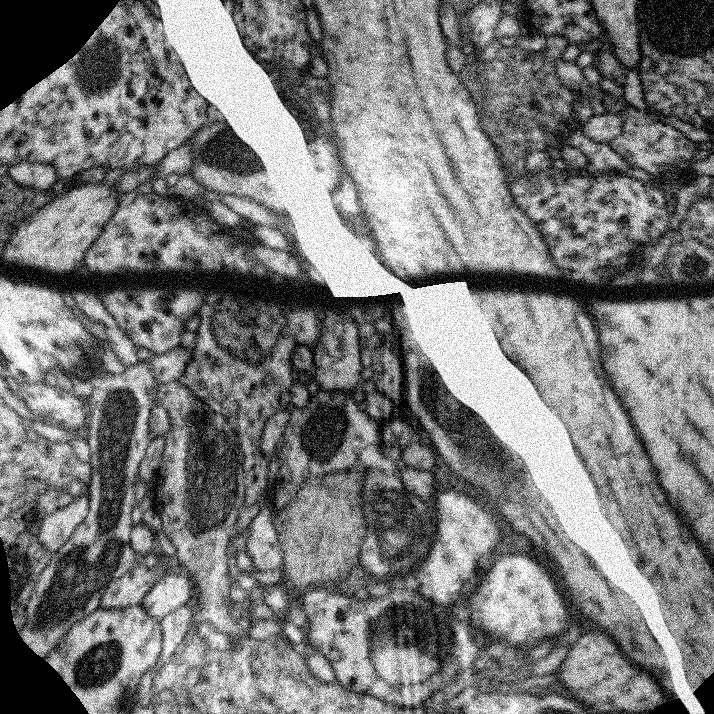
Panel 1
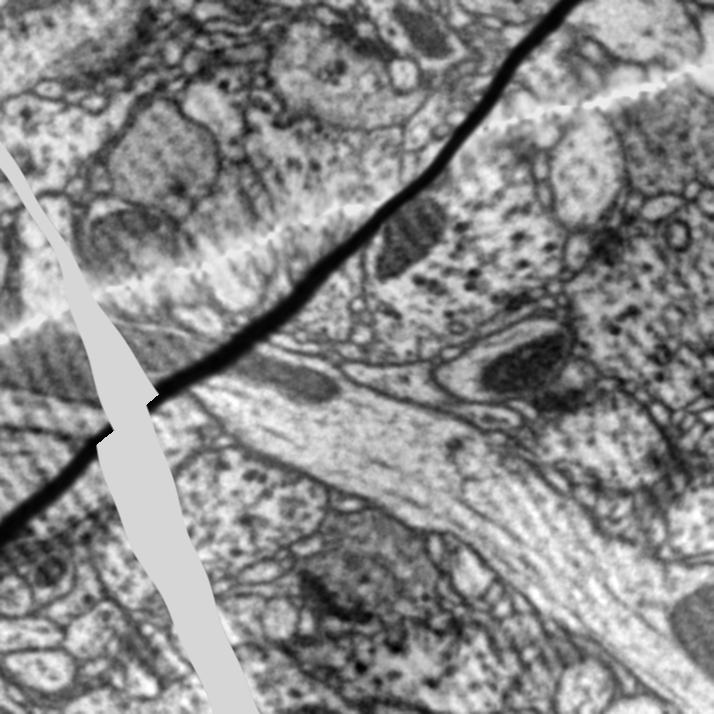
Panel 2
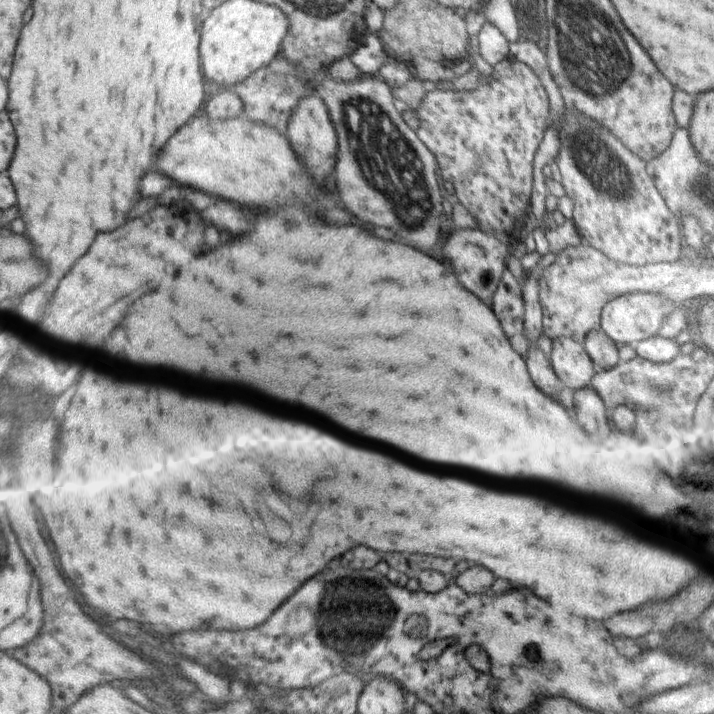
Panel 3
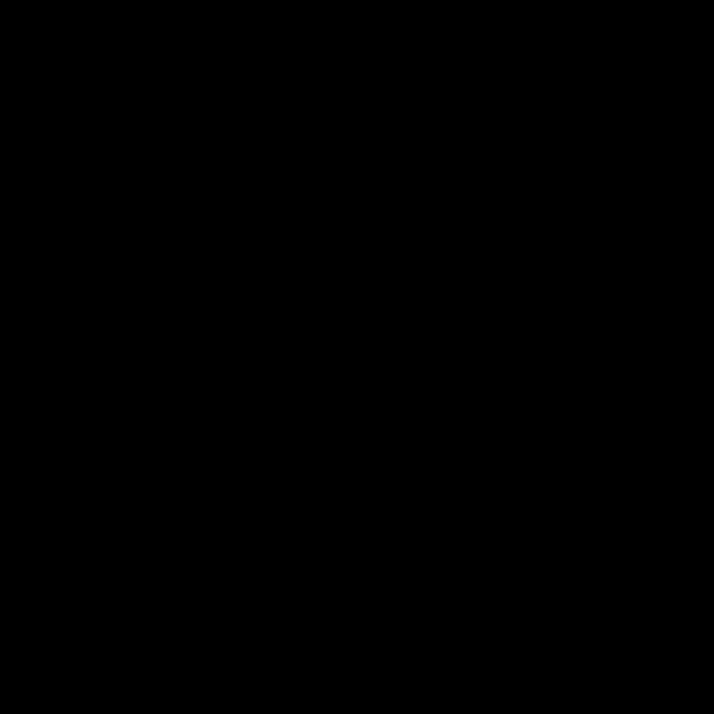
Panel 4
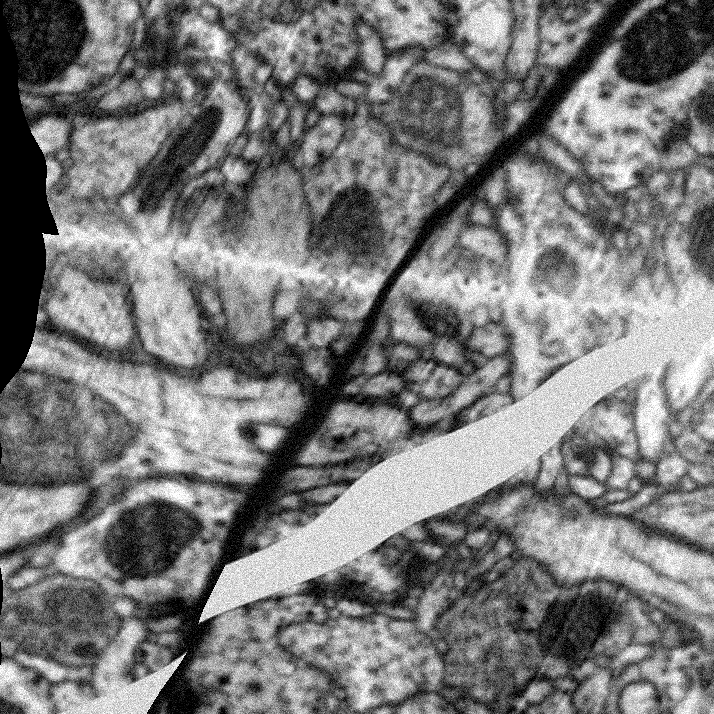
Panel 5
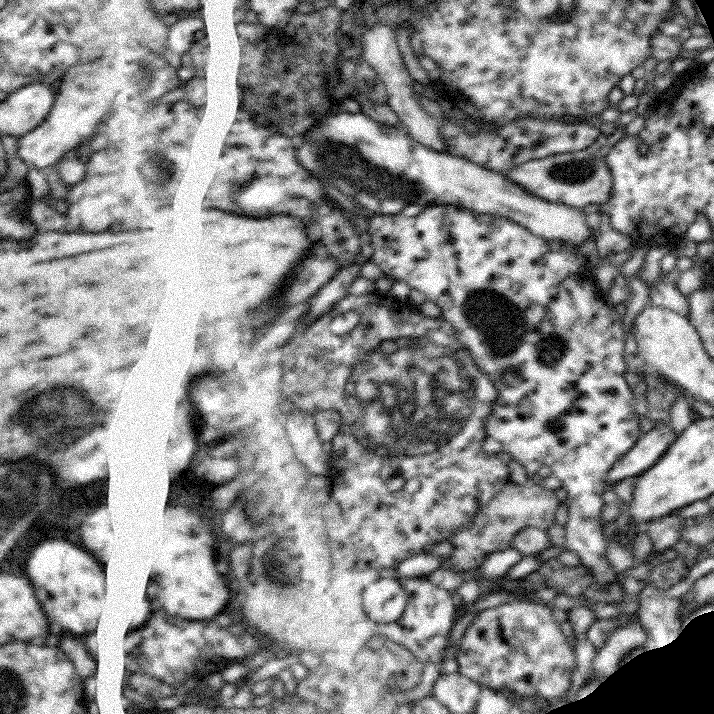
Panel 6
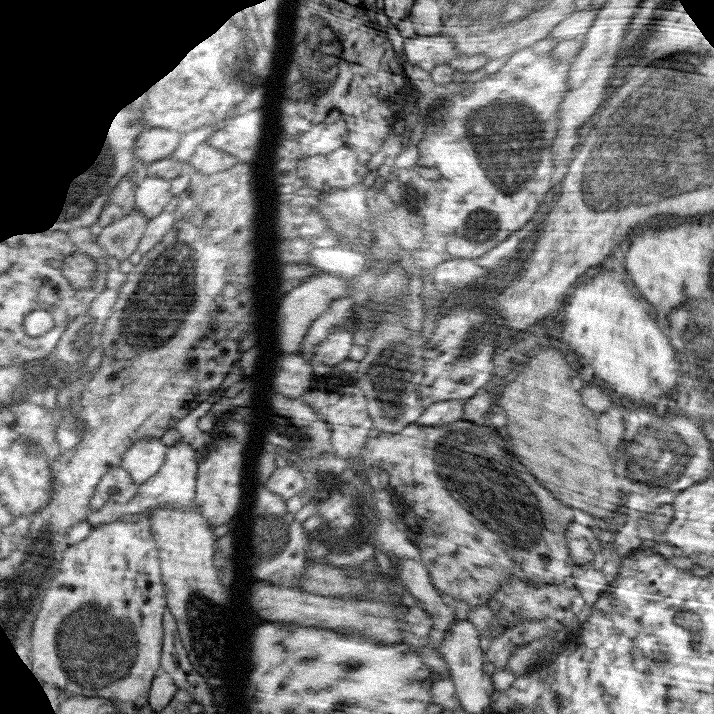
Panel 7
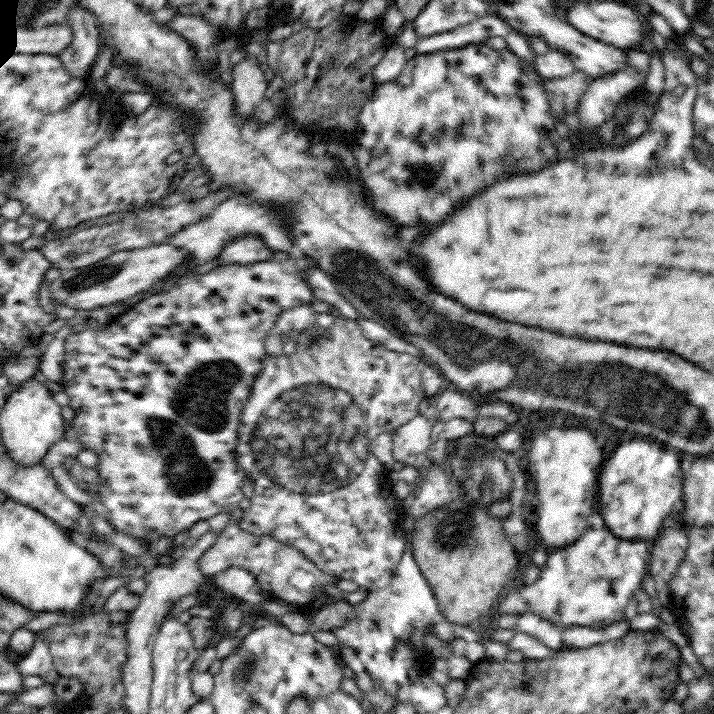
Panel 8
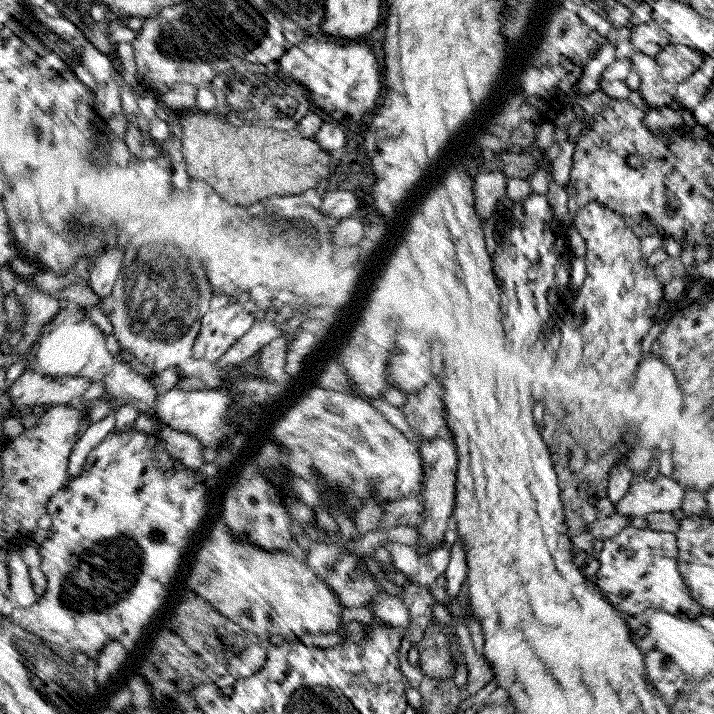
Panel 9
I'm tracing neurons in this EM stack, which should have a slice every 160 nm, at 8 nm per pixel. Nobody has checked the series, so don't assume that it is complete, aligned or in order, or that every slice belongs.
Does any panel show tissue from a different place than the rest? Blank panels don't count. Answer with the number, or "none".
3

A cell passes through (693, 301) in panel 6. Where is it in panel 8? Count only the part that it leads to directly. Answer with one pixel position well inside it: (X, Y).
(35, 485)

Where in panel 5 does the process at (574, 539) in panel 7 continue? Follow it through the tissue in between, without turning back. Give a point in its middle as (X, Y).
(321, 141)

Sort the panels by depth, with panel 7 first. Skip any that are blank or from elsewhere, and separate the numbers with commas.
7, 5, 9, 1, 2, 8, 6

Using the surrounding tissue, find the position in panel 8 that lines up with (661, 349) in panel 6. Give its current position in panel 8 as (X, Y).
(34, 443)

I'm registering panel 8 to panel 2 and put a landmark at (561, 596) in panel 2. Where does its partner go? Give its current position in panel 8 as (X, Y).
(169, 35)

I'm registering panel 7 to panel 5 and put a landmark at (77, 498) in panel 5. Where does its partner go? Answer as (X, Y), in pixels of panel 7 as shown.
(603, 108)

